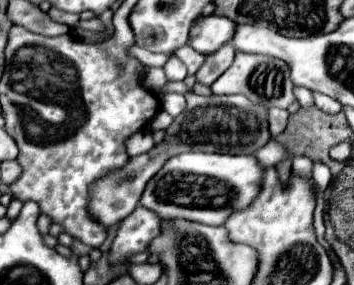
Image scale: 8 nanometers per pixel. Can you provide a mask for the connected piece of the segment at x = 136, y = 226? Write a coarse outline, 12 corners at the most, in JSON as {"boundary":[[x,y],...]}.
{"boundary":[[136,206],[118,226],[112,260],[146,250],[160,218]]}

